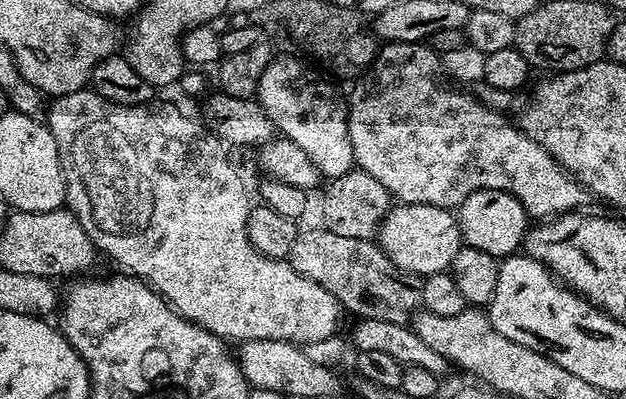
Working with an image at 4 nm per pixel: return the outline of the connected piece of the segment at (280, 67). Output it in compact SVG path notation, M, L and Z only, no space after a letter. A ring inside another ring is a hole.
M275 55L260 74L256 99L266 112L267 118L285 139L296 142L308 158L317 166L323 177L348 174L355 167L350 140L346 137L346 117L343 105L338 105L334 88L321 80L305 59Z

